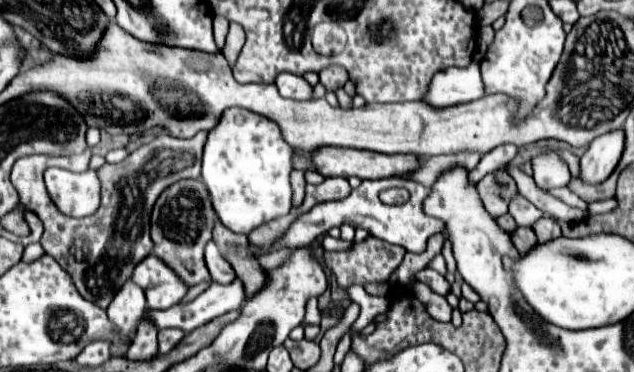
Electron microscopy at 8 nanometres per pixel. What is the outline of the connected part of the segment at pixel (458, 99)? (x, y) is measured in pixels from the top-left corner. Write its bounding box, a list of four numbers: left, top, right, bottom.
[426,60,486,108]

